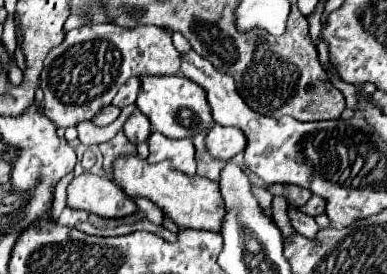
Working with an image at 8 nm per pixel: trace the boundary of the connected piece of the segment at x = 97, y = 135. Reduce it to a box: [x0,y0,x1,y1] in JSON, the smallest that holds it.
[77,104,135,146]

